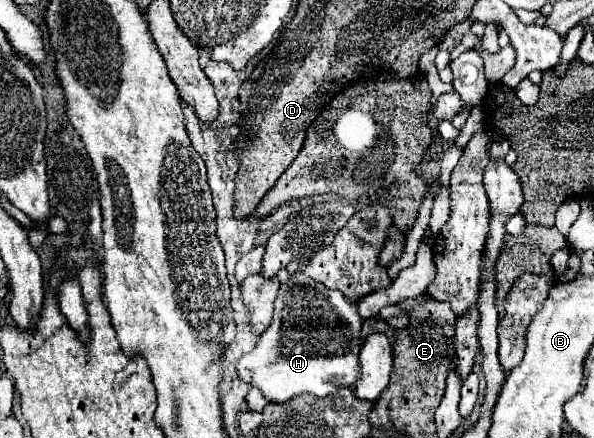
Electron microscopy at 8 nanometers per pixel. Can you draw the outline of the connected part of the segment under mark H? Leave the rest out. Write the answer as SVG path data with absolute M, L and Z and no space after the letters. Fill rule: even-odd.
M296 271L288 275L288 279L280 285L270 327L262 333L258 345L238 361L240 379L250 385L256 385L272 403L284 403L300 393L326 397L336 393L342 385L352 389L360 371L360 327L362 319L358 317L356 303L348 303L340 291L330 291L322 283L308 279L304 271Z

